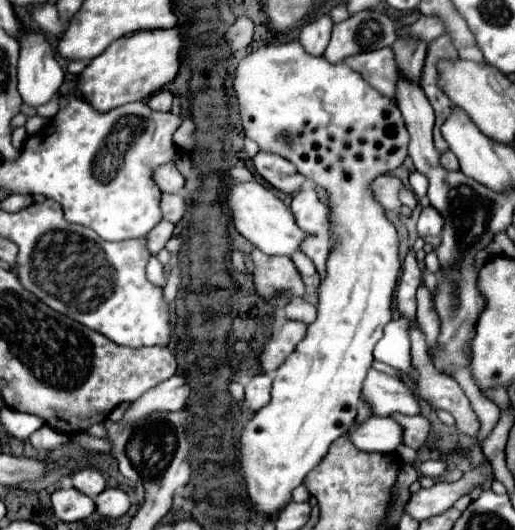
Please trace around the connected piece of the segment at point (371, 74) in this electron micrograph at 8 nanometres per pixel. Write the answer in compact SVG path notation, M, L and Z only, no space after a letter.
M380 48L372 52L360 52L344 60L352 70L360 72L368 84L372 84L380 94L394 98L396 84L396 62L392 48Z

